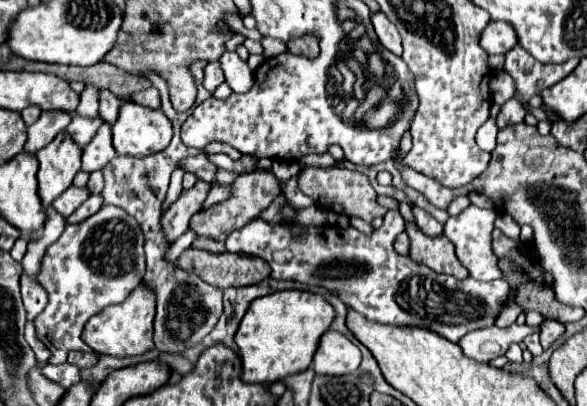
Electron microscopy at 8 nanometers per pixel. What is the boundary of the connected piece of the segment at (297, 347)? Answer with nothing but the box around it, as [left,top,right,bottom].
[235,290,335,382]

